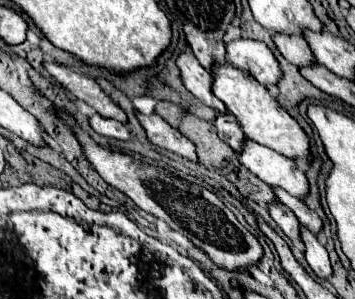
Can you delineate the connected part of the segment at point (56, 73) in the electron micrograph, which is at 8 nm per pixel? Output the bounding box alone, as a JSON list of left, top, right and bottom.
[44,62,128,124]

